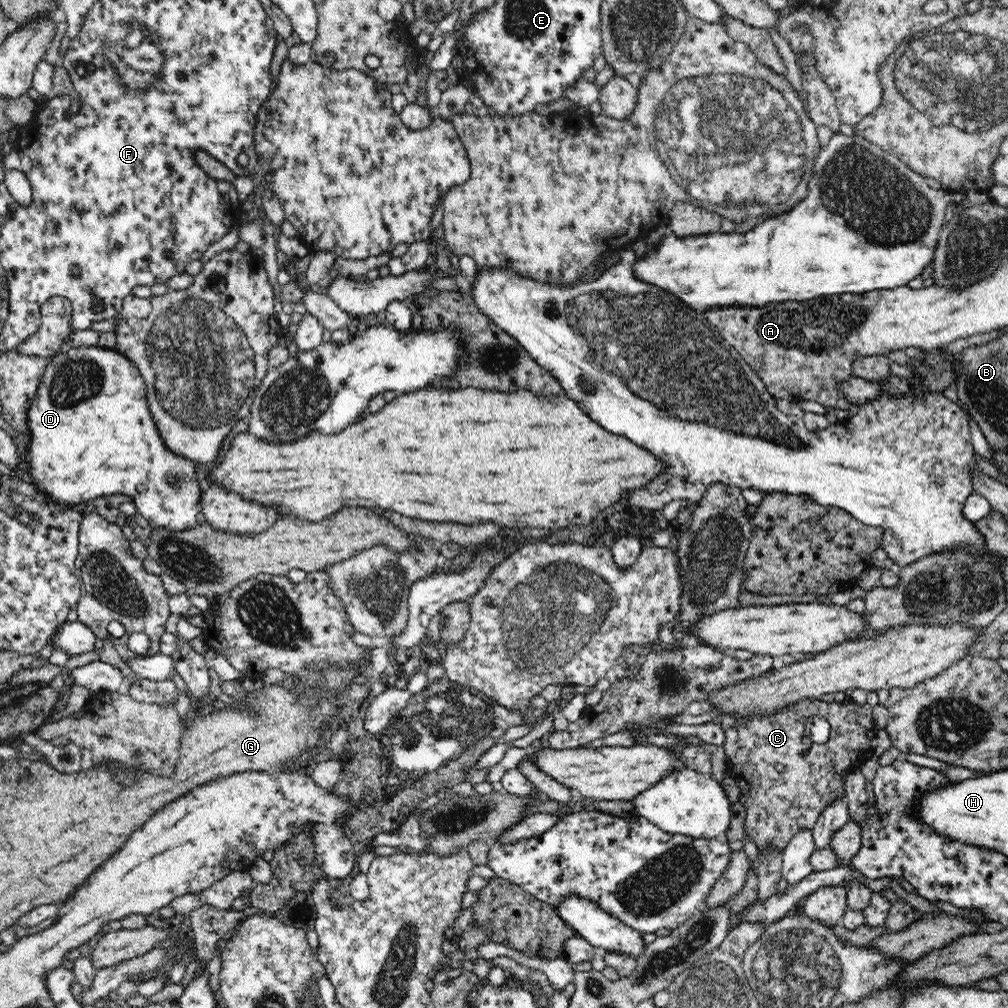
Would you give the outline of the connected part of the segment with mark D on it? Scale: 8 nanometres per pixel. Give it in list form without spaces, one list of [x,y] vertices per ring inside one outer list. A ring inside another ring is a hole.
[[[68,347],[67,350],[54,355],[50,358],[47,368],[44,370],[44,375],[40,380],[40,385],[36,390],[36,396],[33,398],[28,414],[26,414],[26,421],[28,421],[28,434],[30,440],[27,447],[27,473],[32,478],[32,483],[40,495],[43,495],[44,501],[54,503],[59,508],[67,508],[72,510],[72,507],[78,504],[85,504],[86,502],[94,501],[100,497],[107,497],[112,494],[128,494],[132,496],[133,503],[138,508],[140,513],[146,520],[148,520],[152,528],[165,528],[173,531],[183,531],[193,529],[200,519],[200,486],[198,486],[198,474],[196,468],[190,459],[178,456],[171,453],[164,447],[164,441],[160,438],[160,433],[156,429],[154,419],[149,409],[147,401],[147,387],[144,383],[144,378],[140,375],[136,364],[132,362],[127,356],[124,356],[118,350],[96,347]],[[143,485],[144,490],[138,491],[138,486]]]

